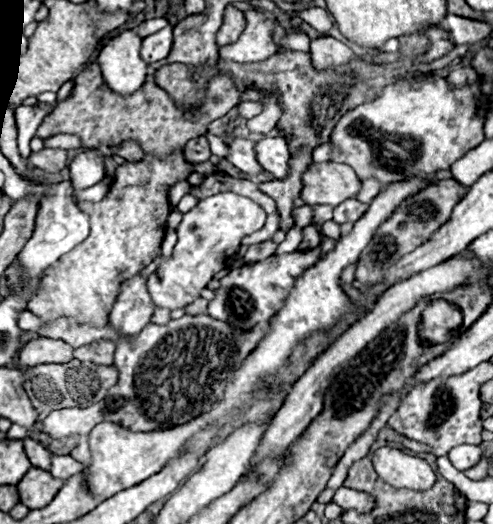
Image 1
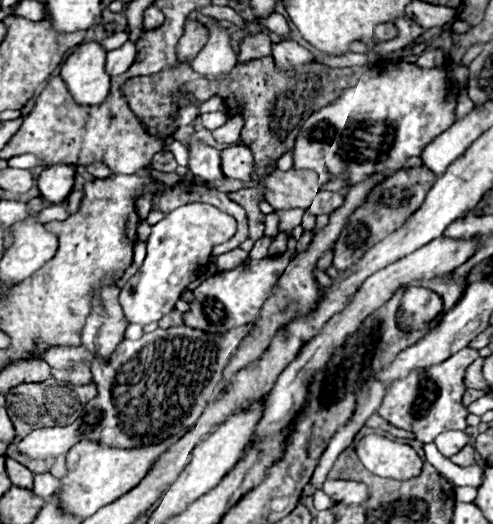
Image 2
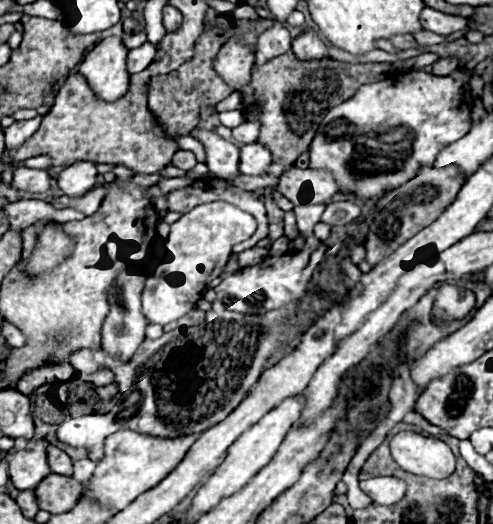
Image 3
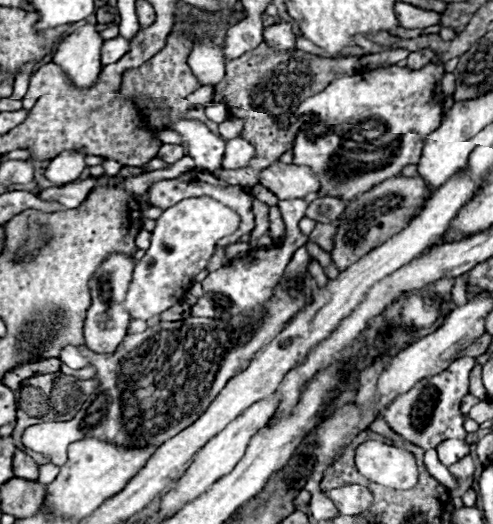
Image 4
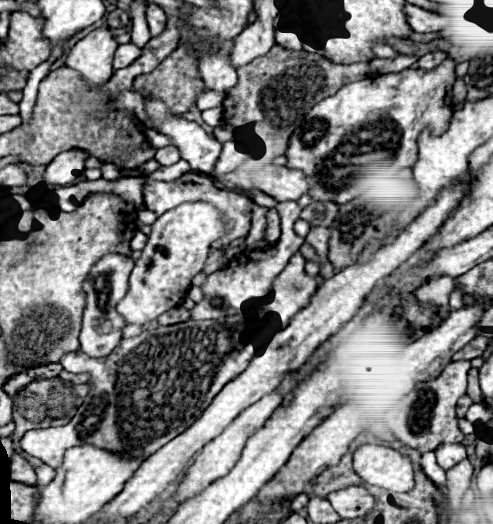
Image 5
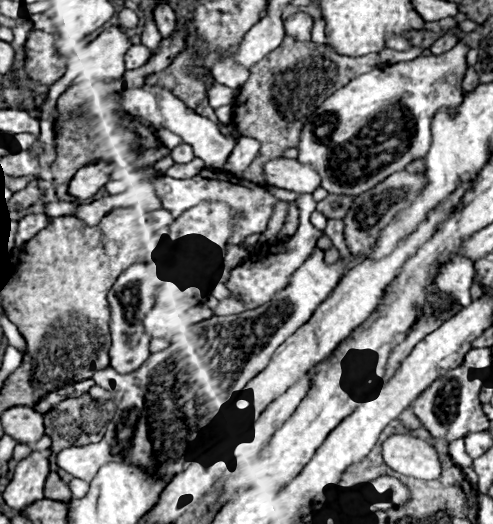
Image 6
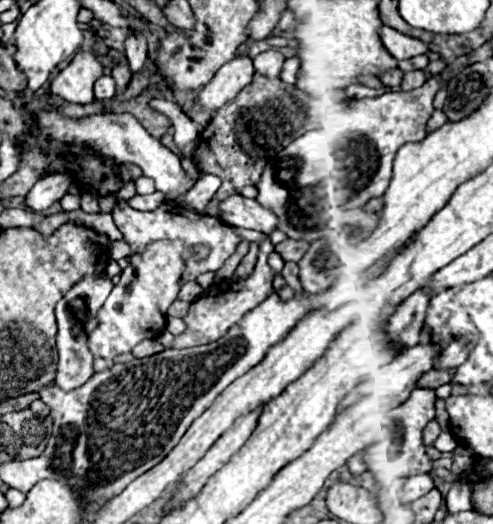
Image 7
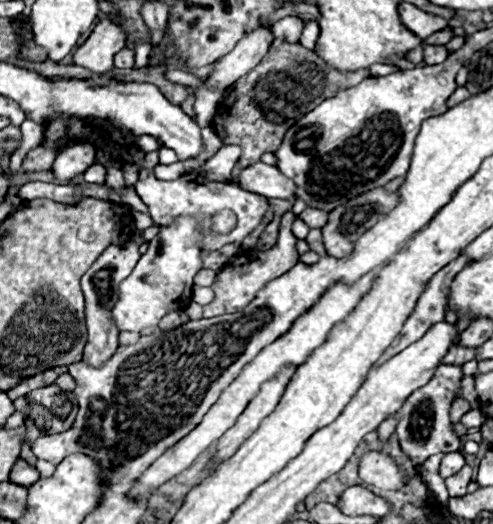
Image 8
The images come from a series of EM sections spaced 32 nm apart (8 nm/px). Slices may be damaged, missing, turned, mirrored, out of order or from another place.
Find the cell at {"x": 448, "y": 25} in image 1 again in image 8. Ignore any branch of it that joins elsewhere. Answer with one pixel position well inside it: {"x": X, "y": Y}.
{"x": 423, "y": 24}

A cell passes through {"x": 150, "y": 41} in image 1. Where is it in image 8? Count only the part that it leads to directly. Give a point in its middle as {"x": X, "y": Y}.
{"x": 125, "y": 59}

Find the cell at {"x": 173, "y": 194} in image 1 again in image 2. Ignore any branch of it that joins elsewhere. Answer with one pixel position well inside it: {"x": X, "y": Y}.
{"x": 143, "y": 207}

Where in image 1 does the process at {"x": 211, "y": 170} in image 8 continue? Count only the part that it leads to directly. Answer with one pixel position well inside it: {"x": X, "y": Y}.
{"x": 273, "y": 154}

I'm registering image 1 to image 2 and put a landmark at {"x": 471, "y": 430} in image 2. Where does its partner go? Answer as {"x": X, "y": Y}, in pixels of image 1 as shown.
{"x": 485, "y": 446}

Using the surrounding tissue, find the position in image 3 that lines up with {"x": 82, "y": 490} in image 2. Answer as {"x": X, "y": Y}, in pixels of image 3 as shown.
{"x": 123, "y": 475}

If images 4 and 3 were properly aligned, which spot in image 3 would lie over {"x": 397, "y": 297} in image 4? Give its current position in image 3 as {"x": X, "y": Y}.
{"x": 430, "y": 289}

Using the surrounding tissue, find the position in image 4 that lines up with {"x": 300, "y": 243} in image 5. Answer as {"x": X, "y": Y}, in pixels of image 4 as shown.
{"x": 303, "y": 241}

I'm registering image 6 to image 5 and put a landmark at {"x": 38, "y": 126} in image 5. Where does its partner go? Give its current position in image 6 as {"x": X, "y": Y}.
{"x": 57, "y": 142}

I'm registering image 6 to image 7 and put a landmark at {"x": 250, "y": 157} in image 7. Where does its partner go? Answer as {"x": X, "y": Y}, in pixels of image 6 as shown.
{"x": 285, "y": 118}

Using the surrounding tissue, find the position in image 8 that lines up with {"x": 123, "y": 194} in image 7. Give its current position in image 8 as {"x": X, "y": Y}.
{"x": 146, "y": 165}

